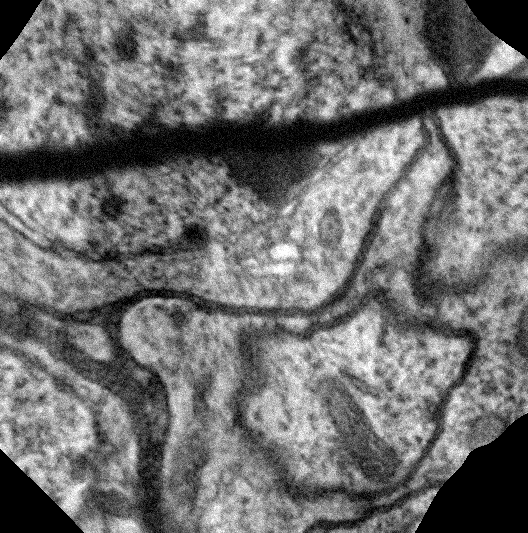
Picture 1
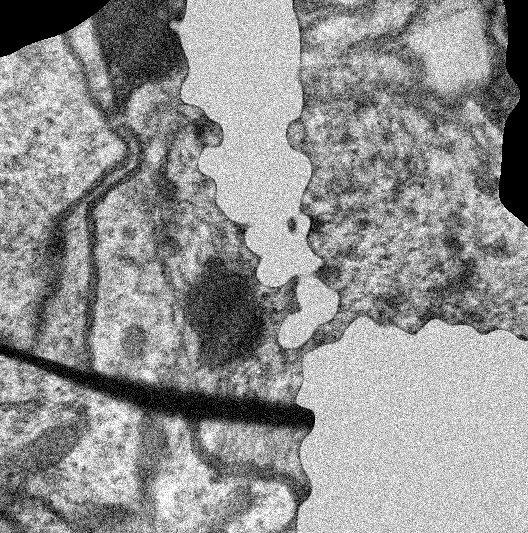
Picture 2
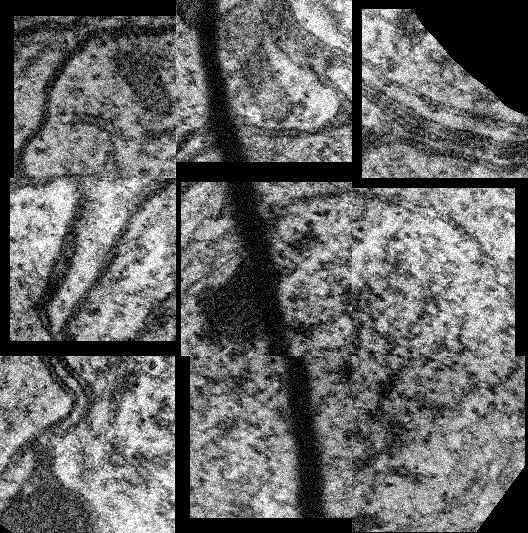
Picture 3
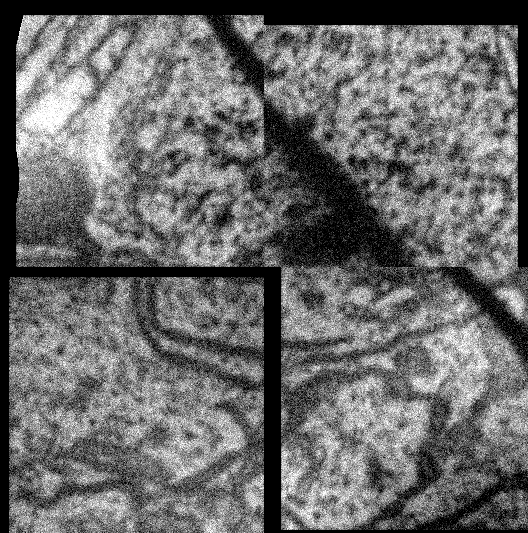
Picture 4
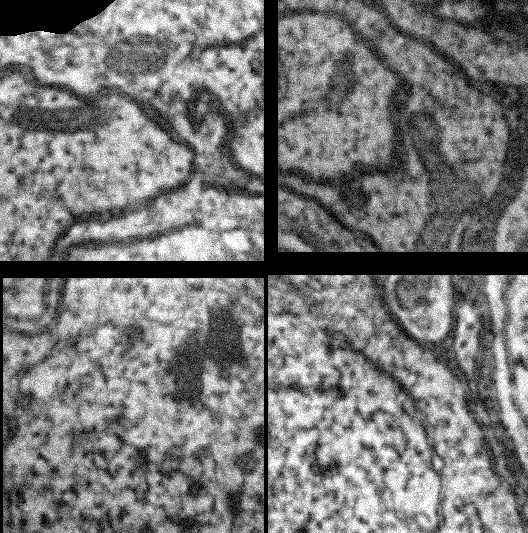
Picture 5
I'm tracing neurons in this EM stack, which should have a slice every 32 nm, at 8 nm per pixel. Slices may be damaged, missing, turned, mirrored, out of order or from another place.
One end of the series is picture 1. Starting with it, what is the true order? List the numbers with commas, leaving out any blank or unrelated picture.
1, 2, 3, 5, 4

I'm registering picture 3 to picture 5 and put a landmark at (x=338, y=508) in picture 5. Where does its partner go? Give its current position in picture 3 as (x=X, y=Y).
(x=397, y=318)

